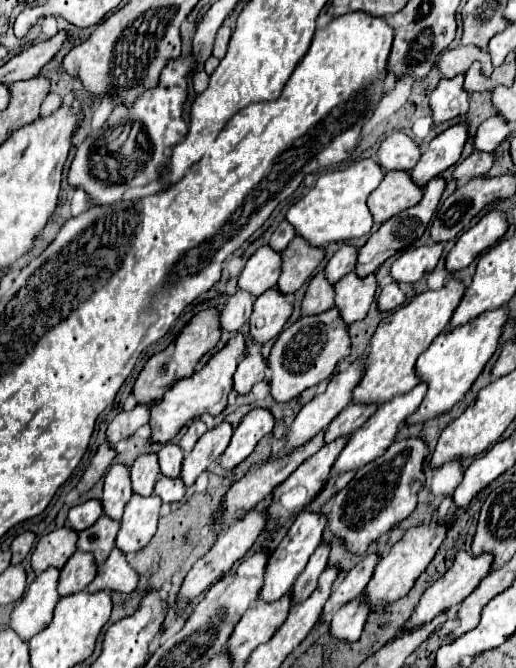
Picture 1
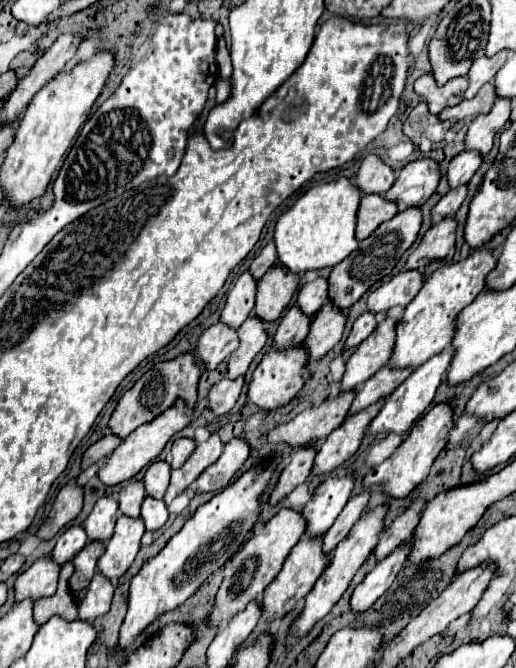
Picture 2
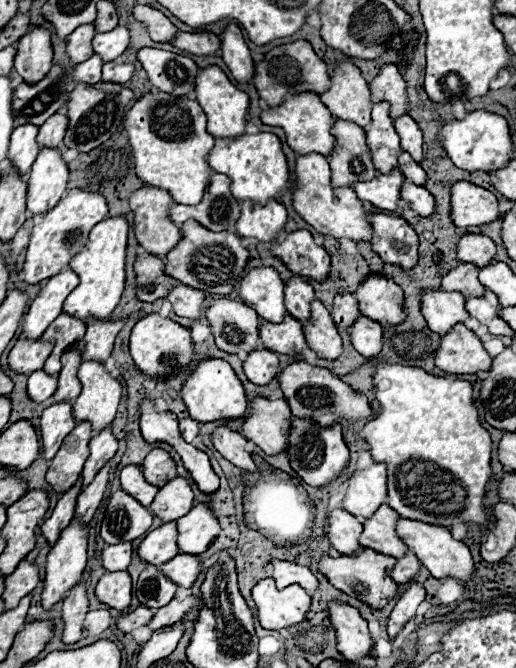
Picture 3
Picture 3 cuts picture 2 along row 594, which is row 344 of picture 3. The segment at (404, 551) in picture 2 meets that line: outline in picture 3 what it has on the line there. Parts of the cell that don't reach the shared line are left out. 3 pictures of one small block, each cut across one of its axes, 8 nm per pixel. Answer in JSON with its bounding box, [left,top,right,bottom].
[350,316,382,358]

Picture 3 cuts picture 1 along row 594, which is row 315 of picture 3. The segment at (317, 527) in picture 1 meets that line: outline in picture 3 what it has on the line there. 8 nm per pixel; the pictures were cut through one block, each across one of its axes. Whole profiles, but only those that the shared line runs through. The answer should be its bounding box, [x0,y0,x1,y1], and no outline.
[240,268,286,322]

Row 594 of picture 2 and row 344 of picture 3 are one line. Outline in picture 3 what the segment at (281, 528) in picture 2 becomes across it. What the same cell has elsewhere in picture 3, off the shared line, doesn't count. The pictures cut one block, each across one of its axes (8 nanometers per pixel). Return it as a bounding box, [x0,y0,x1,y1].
[206,300,258,354]

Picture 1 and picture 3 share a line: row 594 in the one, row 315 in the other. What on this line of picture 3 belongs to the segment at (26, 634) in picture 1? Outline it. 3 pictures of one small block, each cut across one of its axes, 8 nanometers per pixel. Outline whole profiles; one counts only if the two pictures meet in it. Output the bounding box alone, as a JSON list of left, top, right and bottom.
[22,268,78,340]

